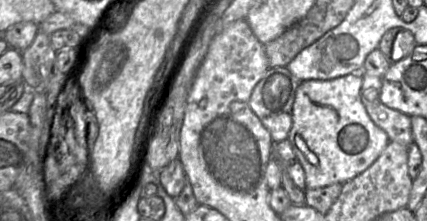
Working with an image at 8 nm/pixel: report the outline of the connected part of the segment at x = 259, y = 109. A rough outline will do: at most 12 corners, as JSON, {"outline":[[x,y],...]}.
{"outline":[[269,68],[250,108],[274,143],[288,138],[301,81]]}

